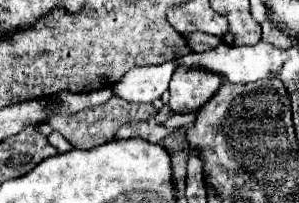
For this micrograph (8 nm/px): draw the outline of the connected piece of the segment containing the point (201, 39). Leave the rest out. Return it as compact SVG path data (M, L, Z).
M193 33L193 35L187 35L187 41L189 41L189 47L193 51L209 51L209 49L215 49L219 45L223 45L225 41L221 37L213 37L213 35L207 35L207 33Z

